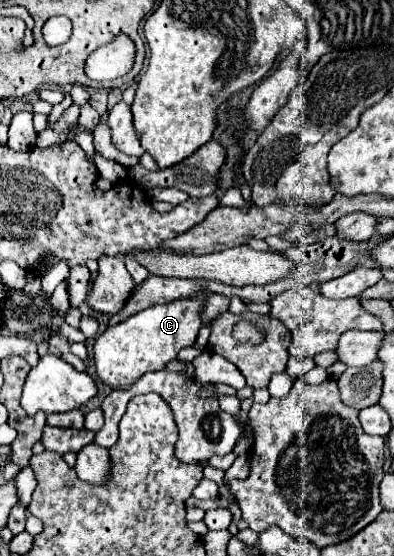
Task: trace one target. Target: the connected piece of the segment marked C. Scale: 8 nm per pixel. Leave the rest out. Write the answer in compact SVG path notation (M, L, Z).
M206 297L182 299L166 305L148 307L118 325L110 325L102 335L96 337L92 347L92 361L96 373L110 389L128 389L136 379L148 371L160 371L168 361L176 359L182 347L190 347L200 331L200 309Z

